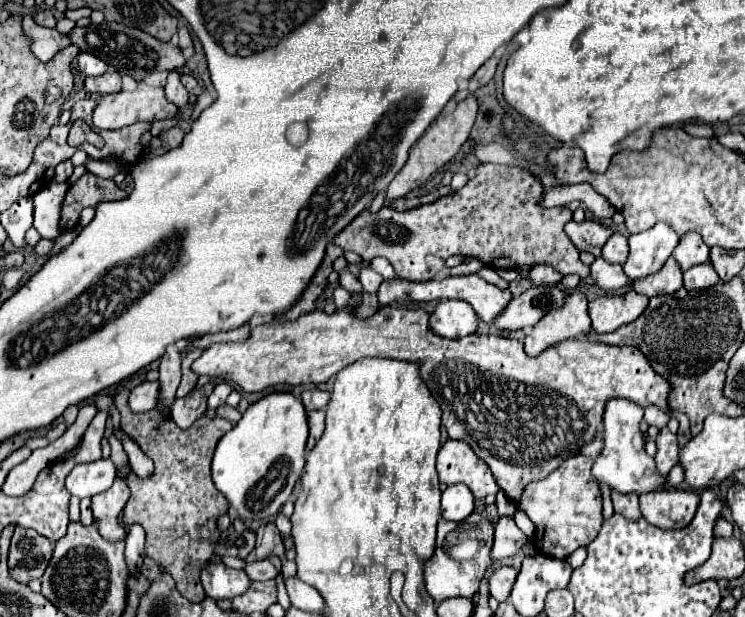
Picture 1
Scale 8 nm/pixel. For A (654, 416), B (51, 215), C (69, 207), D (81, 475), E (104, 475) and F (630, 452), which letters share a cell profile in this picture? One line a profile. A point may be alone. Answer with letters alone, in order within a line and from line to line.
A
B
C
D E
F

